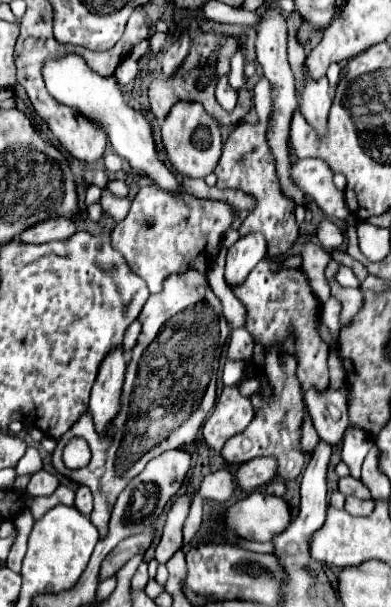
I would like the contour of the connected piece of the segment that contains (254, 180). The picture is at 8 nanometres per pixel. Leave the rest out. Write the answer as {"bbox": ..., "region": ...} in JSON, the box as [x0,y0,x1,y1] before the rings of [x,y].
{"bbox":[214,79,298,255],"region":[[[260,79],[258,85],[253,90],[253,101],[255,110],[260,115],[260,121],[256,125],[250,123],[240,123],[230,137],[226,139],[222,147],[222,157],[220,163],[216,165],[214,173],[218,175],[216,187],[228,189],[228,187],[238,187],[244,191],[250,191],[258,199],[258,207],[248,213],[244,223],[240,225],[240,233],[262,233],[268,243],[268,255],[284,255],[288,253],[298,237],[298,223],[294,219],[294,203],[282,195],[282,189],[278,187],[278,177],[274,171],[274,159],[270,155],[270,149],[266,147],[266,119],[270,119],[270,83],[268,79]]]}

